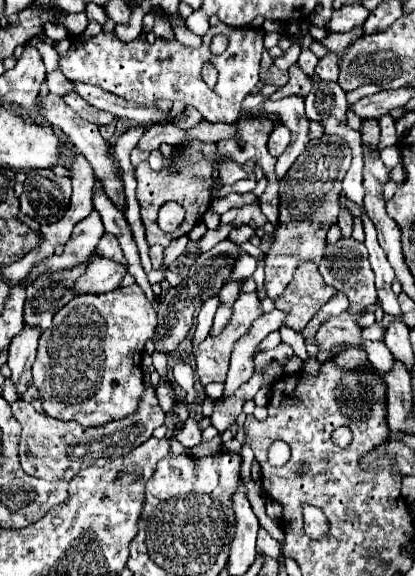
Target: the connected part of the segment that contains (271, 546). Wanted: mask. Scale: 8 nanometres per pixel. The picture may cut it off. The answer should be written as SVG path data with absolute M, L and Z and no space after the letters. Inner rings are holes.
M260 527L256 548L257 551L260 550L265 555L277 560L281 555L282 544L280 541L273 539L264 528Z

